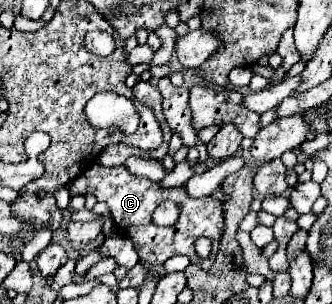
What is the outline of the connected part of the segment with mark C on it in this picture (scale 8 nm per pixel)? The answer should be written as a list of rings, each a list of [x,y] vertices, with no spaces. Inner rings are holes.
[[[92,165],[86,173],[84,173],[88,187],[86,187],[86,195],[94,195],[96,201],[104,201],[110,207],[110,215],[116,221],[120,231],[126,231],[126,235],[134,241],[140,261],[146,265],[162,265],[164,259],[170,259],[174,255],[186,255],[190,257],[192,263],[198,263],[200,269],[210,269],[214,265],[214,257],[218,253],[218,245],[220,245],[220,237],[222,237],[222,229],[224,229],[224,217],[222,217],[222,203],[214,197],[206,197],[206,199],[190,199],[186,197],[184,187],[172,187],[172,189],[160,189],[158,183],[152,183],[148,179],[140,179],[134,177],[126,167],[102,167],[102,165]],[[162,201],[176,201],[180,205],[180,217],[174,225],[170,227],[158,227],[154,225],[152,213],[156,209],[156,205],[160,205]],[[196,237],[210,237],[214,241],[212,247],[212,255],[202,261],[196,257],[194,253],[194,239]]]

